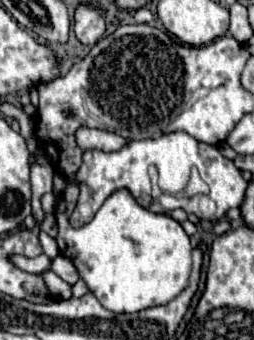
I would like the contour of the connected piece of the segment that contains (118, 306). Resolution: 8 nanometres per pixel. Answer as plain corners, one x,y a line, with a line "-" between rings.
68,184
70,190
66,194
62,194
56,204
58,248
60,248
62,256
66,256
74,262
74,266
80,272
80,278
88,284
90,292
98,298
98,302
114,314
134,314
134,312
140,312
140,310
146,310
152,306
166,304
174,296
178,296
188,284
190,266
192,266
190,238
184,232
184,228
180,226
180,222
176,222
168,214
156,214
156,212
142,208
128,190
116,190
114,194
108,196
108,200
96,212
92,222
88,222
82,228
72,228
68,218
76,206
74,204
76,194
72,194
72,190
76,190
76,186
78,184

